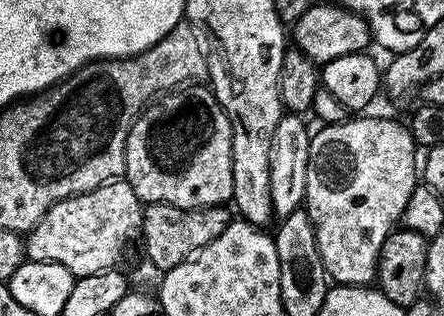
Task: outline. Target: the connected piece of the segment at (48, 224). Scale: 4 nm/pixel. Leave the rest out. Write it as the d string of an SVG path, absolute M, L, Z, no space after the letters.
M125 179L108 181L99 189L90 189L87 193L81 193L75 197L64 199L52 206L40 219L36 228L30 230L25 238L26 257L32 261L51 261L68 267L68 271L75 278L87 277L93 273L102 273L105 269L113 269L119 263L130 236L137 234L142 228L143 202L138 200L136 191Z

